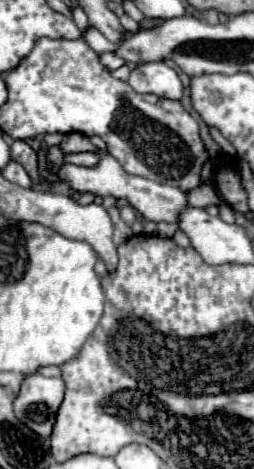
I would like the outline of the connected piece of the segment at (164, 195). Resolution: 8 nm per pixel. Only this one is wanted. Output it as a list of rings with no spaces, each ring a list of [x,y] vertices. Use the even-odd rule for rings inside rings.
[[[101,155],[99,163],[93,167],[79,167],[79,165],[71,165],[65,163],[61,167],[51,167],[47,165],[49,171],[53,171],[63,183],[67,183],[73,191],[77,193],[91,193],[95,197],[121,197],[127,199],[129,205],[133,205],[147,221],[153,223],[177,223],[177,215],[179,211],[187,205],[187,195],[177,189],[177,187],[169,187],[169,185],[161,185],[157,181],[149,181],[145,177],[137,177],[137,175],[129,175],[121,169],[119,161],[113,159],[111,155]]]

